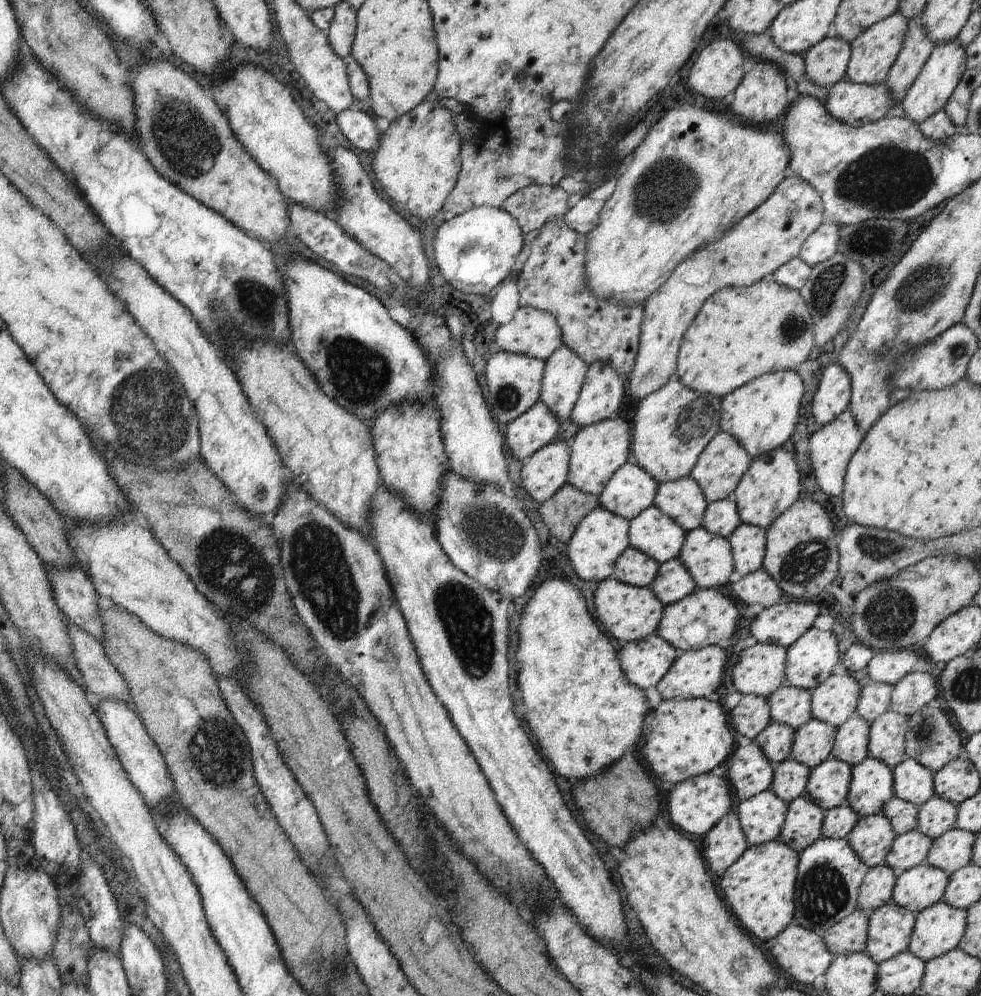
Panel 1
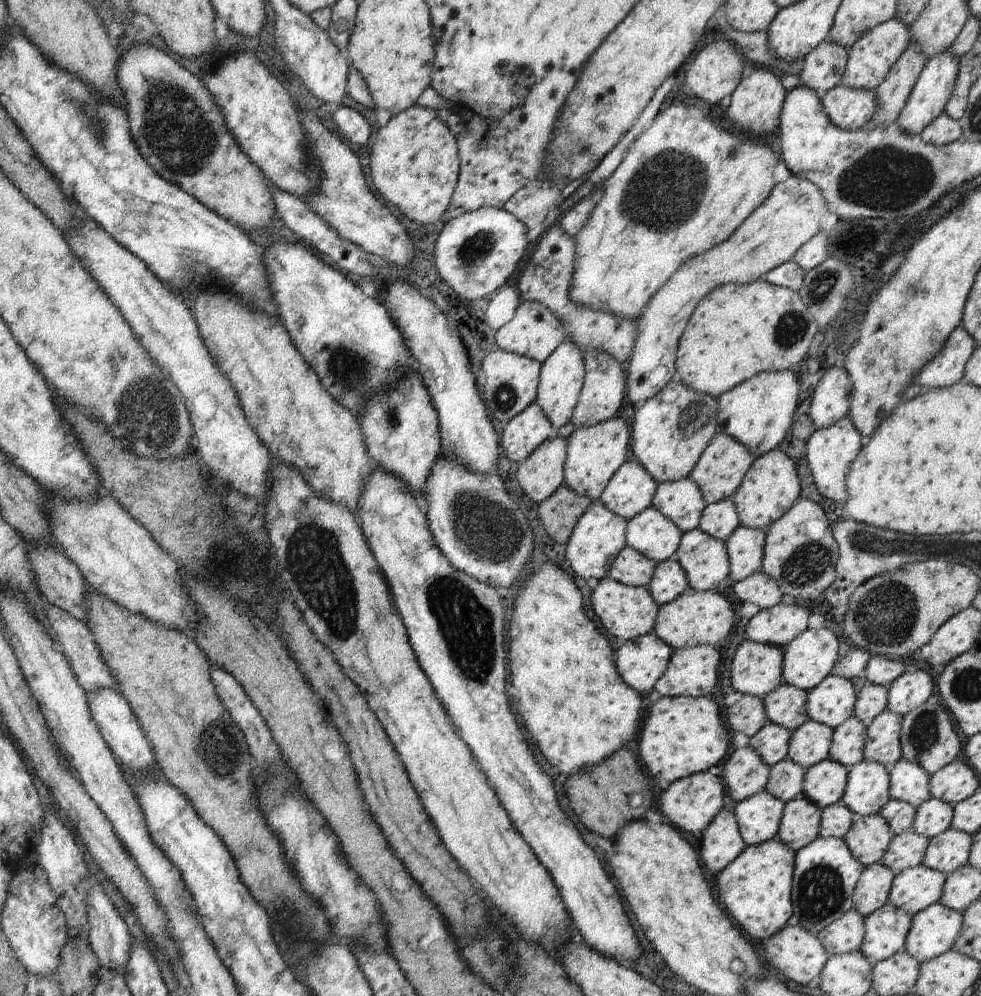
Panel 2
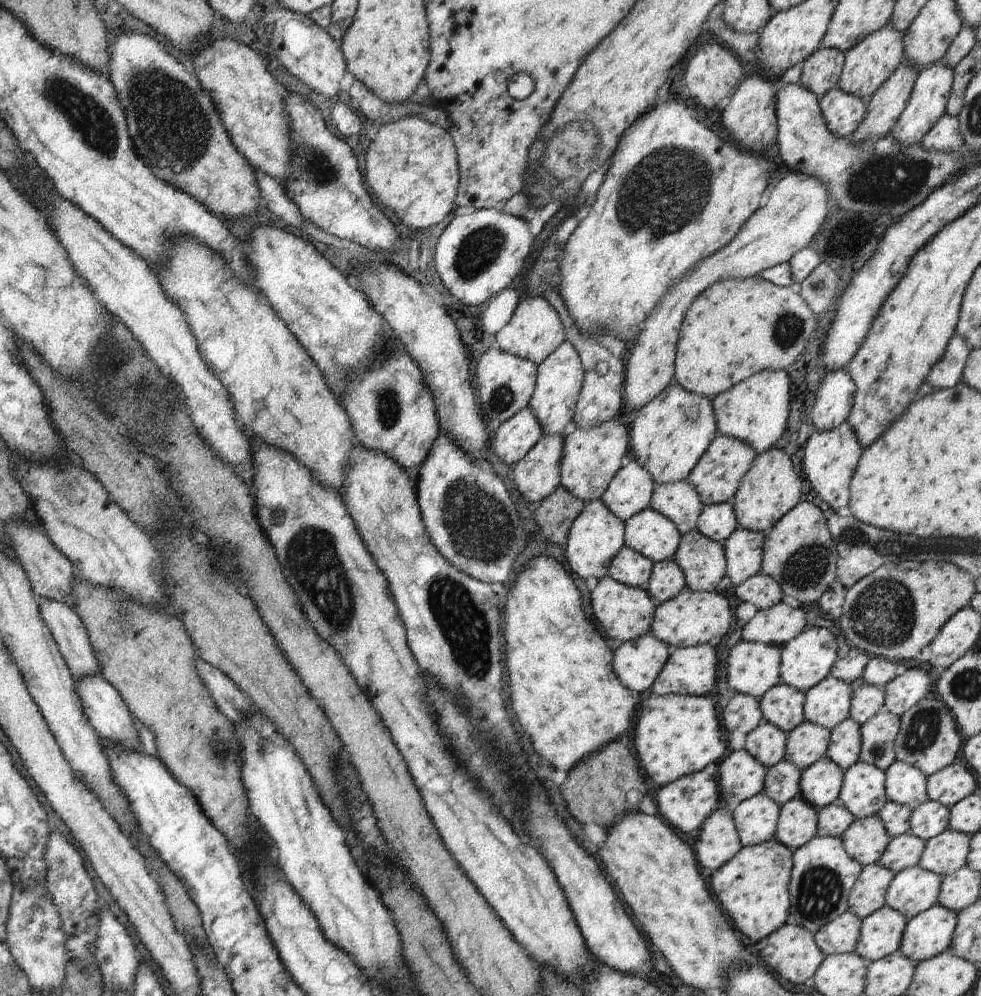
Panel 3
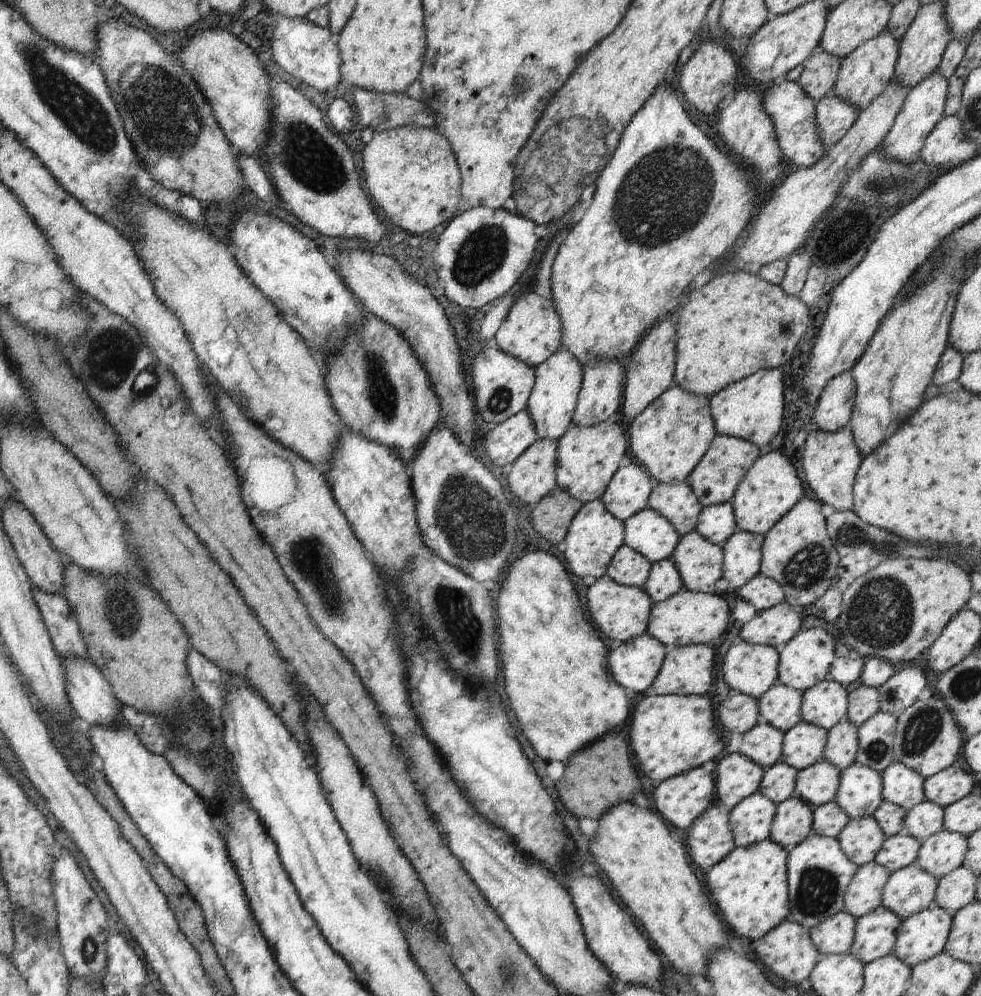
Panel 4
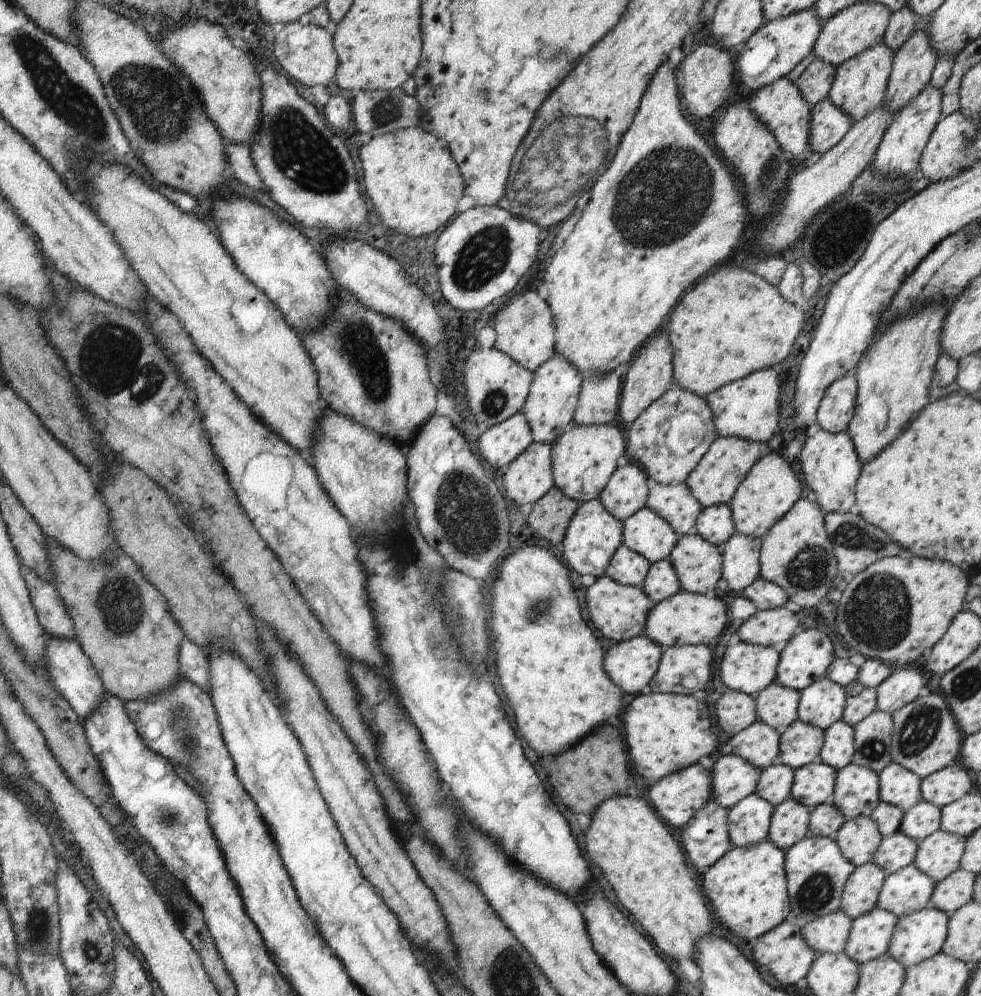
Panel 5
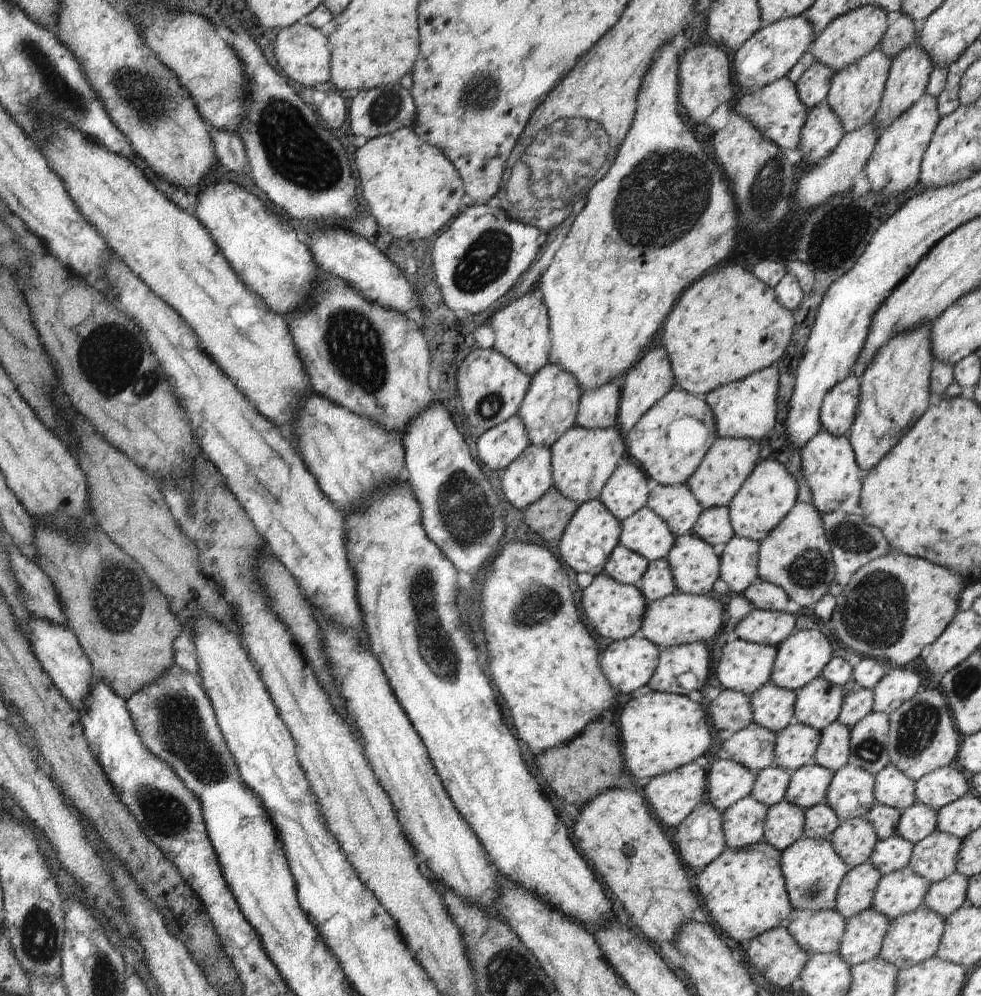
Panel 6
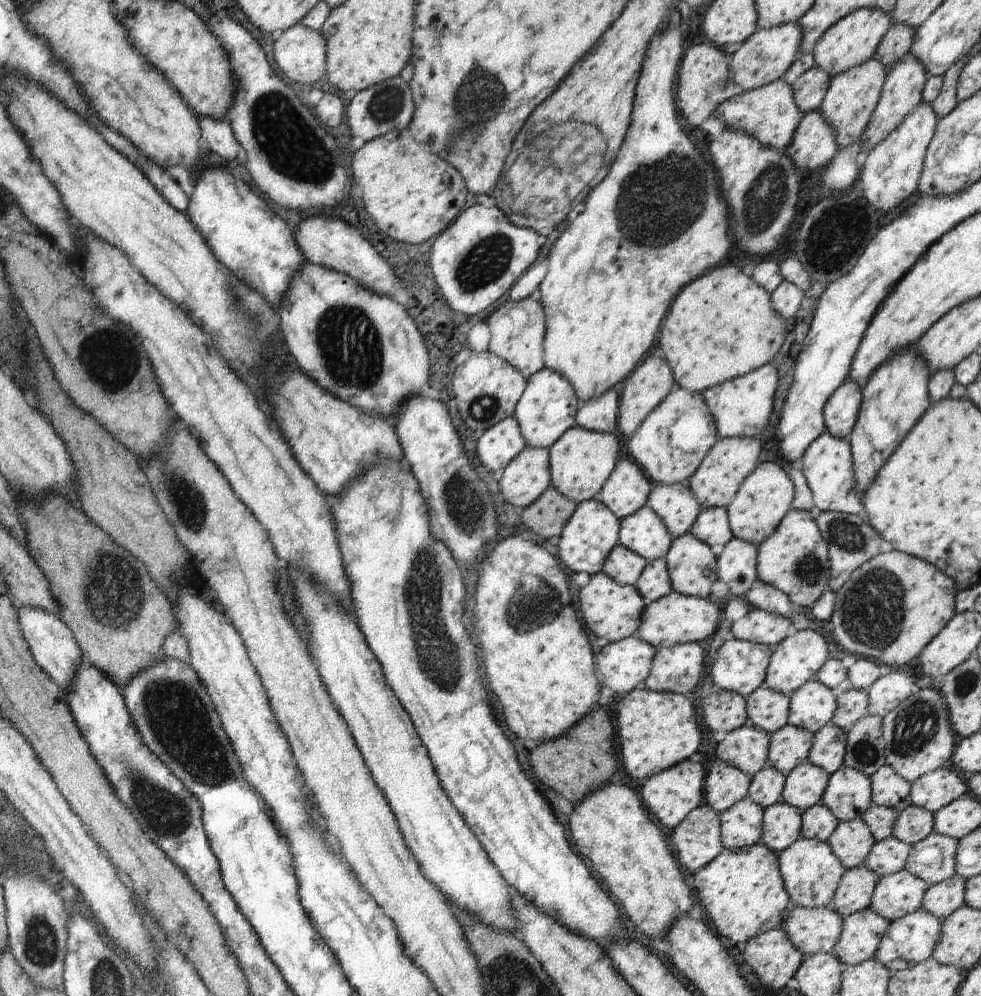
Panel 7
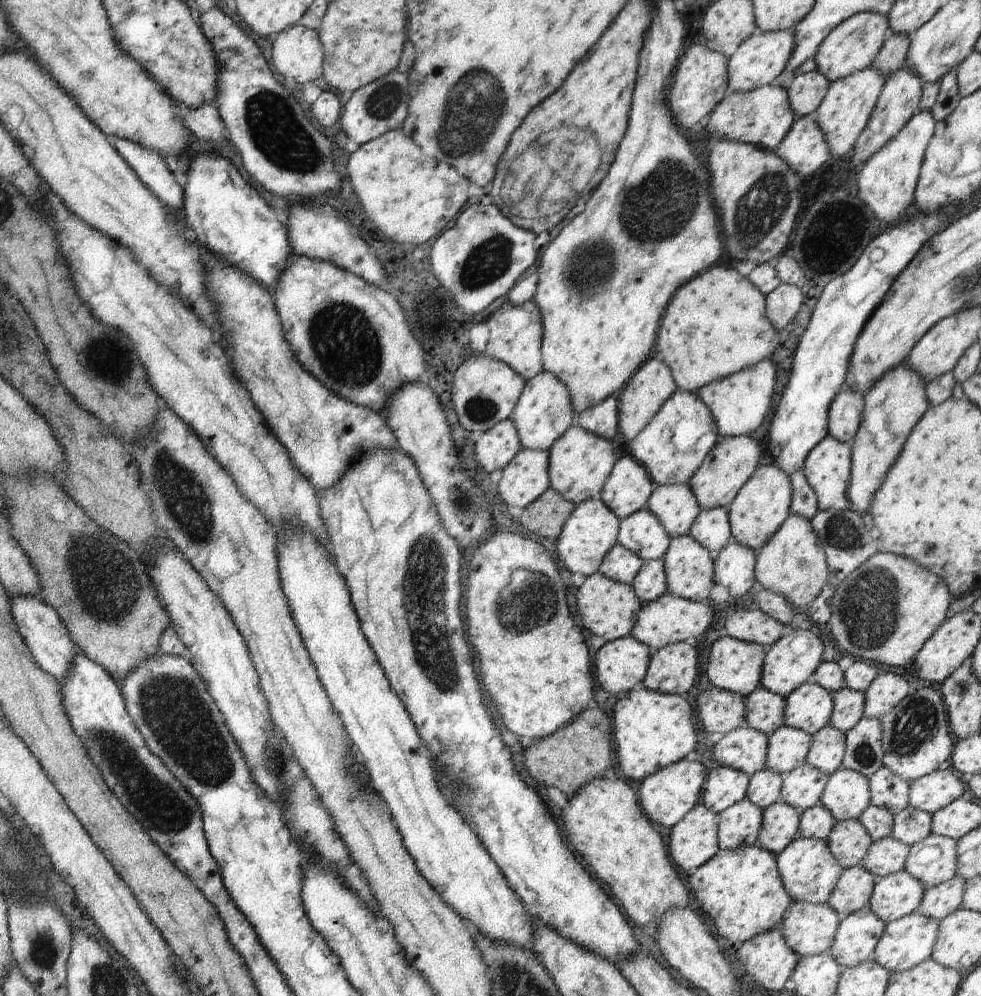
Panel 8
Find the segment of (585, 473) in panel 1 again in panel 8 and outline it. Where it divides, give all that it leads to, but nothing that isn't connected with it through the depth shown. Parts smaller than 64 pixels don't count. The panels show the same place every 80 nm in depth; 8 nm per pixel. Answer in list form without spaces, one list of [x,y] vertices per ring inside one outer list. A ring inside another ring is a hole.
[[[578,424],[568,428],[548,451],[550,486],[561,494],[562,498],[574,504],[598,498],[619,458],[615,444],[588,432]]]

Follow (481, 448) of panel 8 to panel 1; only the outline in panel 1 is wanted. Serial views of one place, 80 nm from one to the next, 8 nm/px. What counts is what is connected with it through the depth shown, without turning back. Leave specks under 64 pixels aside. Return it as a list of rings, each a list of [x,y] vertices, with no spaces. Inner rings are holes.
[[[542,401],[507,424],[505,446],[510,455],[524,460],[557,438],[559,420]]]

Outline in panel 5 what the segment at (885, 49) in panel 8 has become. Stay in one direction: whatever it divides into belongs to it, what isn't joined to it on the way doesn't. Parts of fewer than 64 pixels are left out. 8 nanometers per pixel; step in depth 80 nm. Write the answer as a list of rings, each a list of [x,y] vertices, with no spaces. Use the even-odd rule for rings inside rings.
[[[906,6],[891,13],[883,36],[883,44],[894,53],[900,50],[901,46],[912,36],[920,20],[921,18]]]

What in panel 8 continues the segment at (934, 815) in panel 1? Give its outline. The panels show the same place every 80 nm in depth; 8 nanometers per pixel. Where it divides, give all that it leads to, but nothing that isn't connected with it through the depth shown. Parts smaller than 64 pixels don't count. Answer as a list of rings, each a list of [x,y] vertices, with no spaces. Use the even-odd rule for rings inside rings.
[[[908,805],[893,815],[891,837],[911,847],[931,834],[932,815]]]

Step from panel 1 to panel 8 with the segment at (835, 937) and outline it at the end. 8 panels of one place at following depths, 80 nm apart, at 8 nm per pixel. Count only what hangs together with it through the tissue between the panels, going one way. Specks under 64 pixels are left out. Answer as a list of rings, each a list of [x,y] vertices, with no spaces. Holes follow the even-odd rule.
[[[792,902],[783,914],[779,931],[794,952],[819,955],[828,952],[842,917],[827,904]]]

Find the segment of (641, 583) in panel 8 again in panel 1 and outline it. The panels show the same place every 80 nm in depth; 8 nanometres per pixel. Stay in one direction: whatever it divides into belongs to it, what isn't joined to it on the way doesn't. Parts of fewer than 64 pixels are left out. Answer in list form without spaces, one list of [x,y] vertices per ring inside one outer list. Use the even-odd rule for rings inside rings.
[[[678,557],[660,565],[650,588],[664,606],[674,604],[697,590],[693,578]]]

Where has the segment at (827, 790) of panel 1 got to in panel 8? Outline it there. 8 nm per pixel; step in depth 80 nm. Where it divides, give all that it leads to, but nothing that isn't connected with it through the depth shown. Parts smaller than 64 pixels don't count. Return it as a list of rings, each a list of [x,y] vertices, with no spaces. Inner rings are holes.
[[[804,762],[802,766],[782,775],[782,778],[782,802],[803,812],[821,804],[829,774]]]

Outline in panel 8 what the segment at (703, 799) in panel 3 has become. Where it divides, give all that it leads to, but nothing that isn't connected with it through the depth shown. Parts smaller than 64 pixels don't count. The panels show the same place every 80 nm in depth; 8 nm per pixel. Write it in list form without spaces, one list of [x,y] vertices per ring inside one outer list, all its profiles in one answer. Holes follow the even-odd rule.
[[[683,758],[643,778],[637,798],[650,820],[672,828],[698,804],[698,800],[701,800],[706,775],[702,763]]]

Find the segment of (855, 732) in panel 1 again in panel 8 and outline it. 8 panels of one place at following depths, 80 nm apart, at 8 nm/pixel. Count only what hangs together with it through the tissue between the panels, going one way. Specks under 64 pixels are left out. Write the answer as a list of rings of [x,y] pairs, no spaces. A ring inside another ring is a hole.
[[[828,724],[812,735],[807,759],[810,766],[831,775],[842,768],[845,755],[845,732]]]

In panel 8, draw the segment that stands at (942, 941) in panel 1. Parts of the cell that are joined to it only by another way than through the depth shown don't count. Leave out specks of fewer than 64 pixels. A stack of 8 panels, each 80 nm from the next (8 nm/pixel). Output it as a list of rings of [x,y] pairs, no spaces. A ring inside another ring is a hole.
[[[914,911],[909,915],[897,918],[887,923],[883,935],[878,941],[878,946],[873,952],[872,960],[887,971],[895,973],[913,969],[921,962],[931,958],[939,929],[939,921]]]

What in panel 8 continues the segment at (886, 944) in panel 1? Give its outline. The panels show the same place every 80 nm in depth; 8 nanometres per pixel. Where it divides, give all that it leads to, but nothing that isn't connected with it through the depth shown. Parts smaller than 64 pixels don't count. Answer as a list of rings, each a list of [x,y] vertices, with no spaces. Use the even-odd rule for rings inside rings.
[[[869,908],[842,917],[828,950],[843,967],[853,967],[871,960],[885,923]]]

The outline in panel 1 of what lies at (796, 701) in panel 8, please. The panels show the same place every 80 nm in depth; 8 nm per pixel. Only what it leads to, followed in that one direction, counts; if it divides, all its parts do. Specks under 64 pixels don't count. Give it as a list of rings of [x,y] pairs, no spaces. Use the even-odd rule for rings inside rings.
[[[849,673],[830,675],[811,690],[811,718],[838,728],[855,716],[860,691],[858,681]]]

